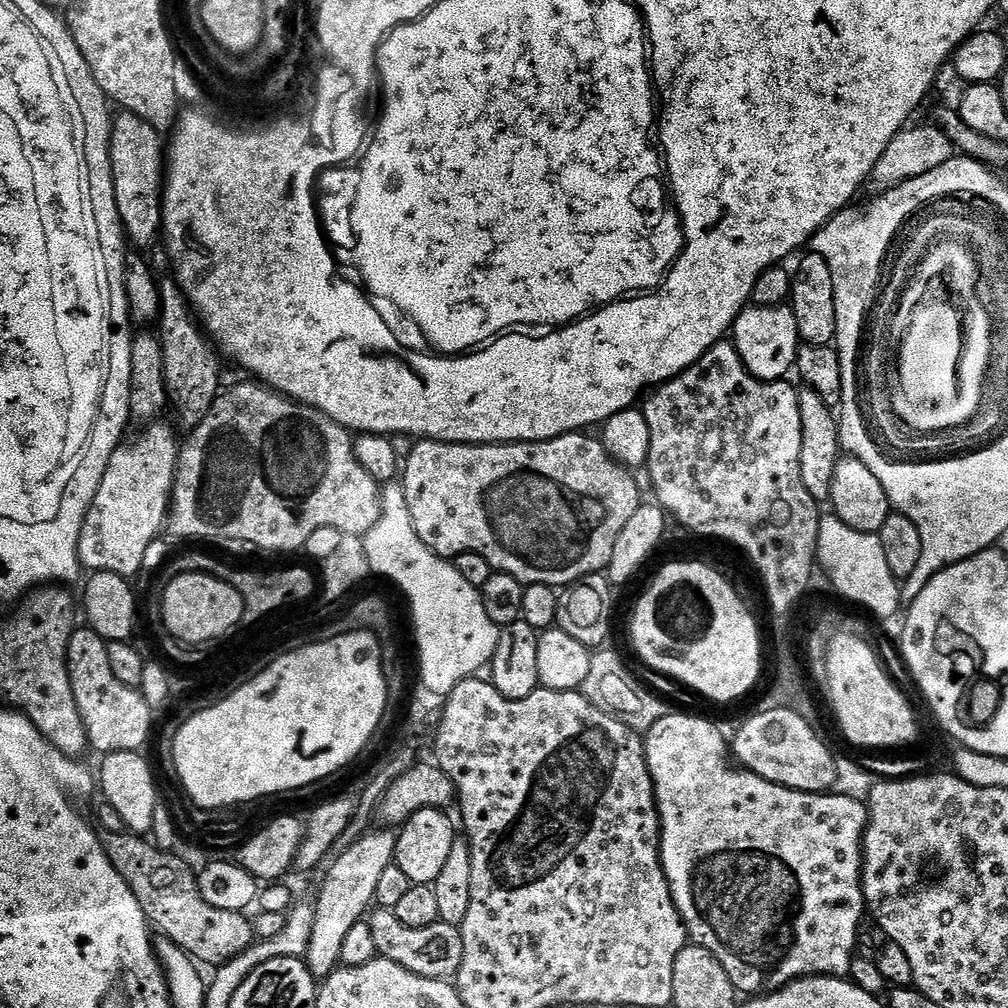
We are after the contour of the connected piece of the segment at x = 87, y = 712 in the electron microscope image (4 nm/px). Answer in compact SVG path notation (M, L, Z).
M80 626L72 633L68 647L68 673L89 745L97 748L100 754L141 751L152 732L154 710L147 705L139 688L126 686L126 682L114 675L108 657L108 644L92 628Z

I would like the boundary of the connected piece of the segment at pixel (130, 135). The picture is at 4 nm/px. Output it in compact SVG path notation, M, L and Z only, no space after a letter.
M121 111L120 117L112 120L112 140L108 143L112 159L114 196L117 198L118 214L127 232L127 239L140 248L148 248L162 236L164 222L164 186L166 183L166 144L162 133L154 130L150 122L138 118L133 112Z

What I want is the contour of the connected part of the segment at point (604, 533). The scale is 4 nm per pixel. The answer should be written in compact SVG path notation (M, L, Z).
M571 432L553 440L542 442L526 442L525 444L447 444L437 440L417 439L412 453L406 456L402 464L402 483L406 494L406 506L410 510L410 518L414 522L414 530L418 538L431 552L445 558L455 558L473 552L482 554L486 562L490 562L493 570L505 572L521 580L525 586L530 584L550 584L567 586L575 584L584 576L595 576L603 573L614 554L614 542L618 542L618 534L626 527L626 522L634 515L642 503L642 495L635 485L631 471L613 459L611 453L604 448L600 438L584 432Z

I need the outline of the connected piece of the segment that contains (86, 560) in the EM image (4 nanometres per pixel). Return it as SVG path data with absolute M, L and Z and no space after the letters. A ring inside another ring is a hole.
M164 423L147 425L133 444L121 443L116 453L108 457L106 474L78 538L80 562L89 573L109 572L133 578L139 574L160 531L165 531L182 444L176 441L175 430Z

